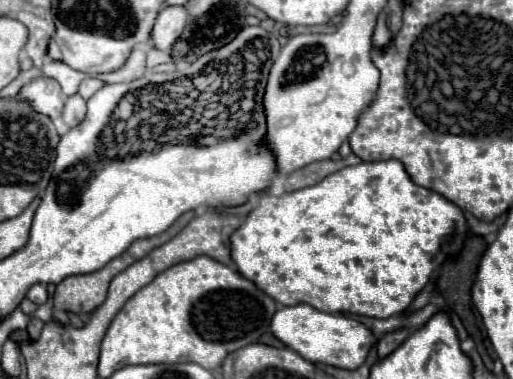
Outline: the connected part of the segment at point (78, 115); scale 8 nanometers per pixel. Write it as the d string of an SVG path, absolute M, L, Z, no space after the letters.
M73 94L67 98L65 102L65 108L63 108L63 120L65 124L71 128L71 126L77 126L77 122L81 122L81 118L85 118L85 100L79 96L79 94Z

